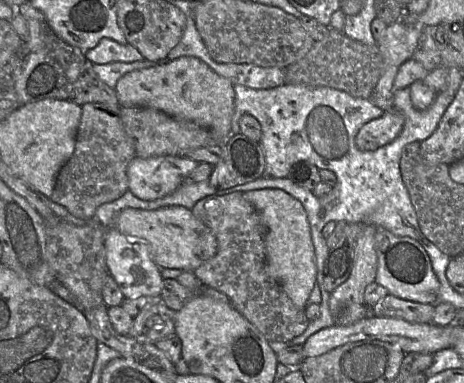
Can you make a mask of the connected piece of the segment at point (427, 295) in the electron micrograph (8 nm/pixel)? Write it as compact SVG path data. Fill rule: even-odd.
M377 228L375 235L377 254L375 282L385 287L389 294L398 298L418 303L435 304L440 290L440 282L423 245L409 236L397 236L385 228Z

